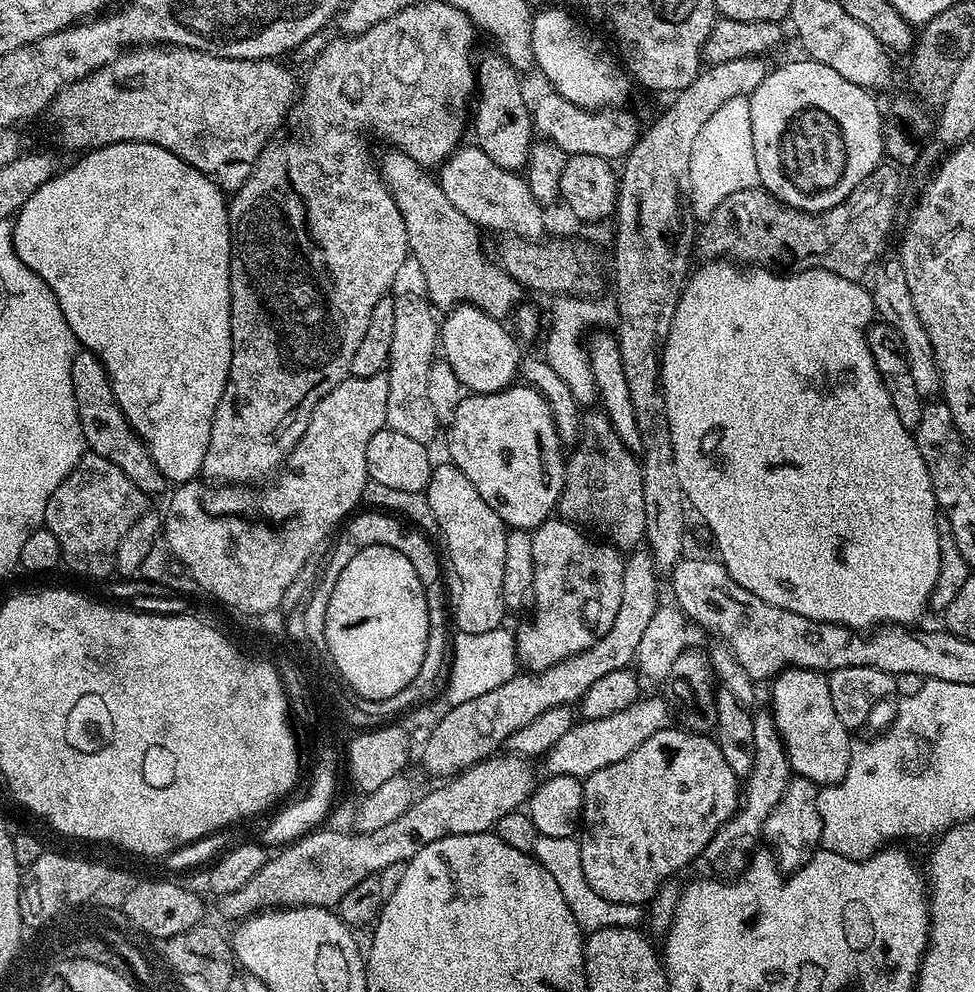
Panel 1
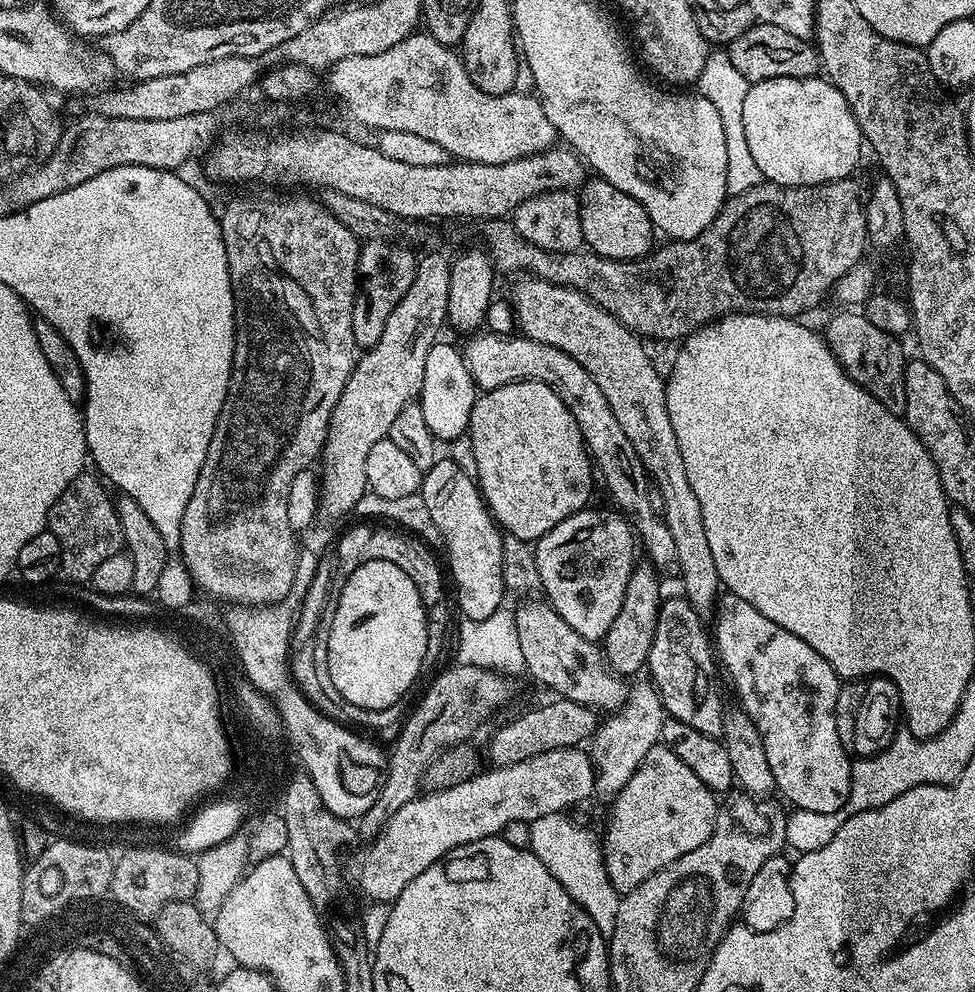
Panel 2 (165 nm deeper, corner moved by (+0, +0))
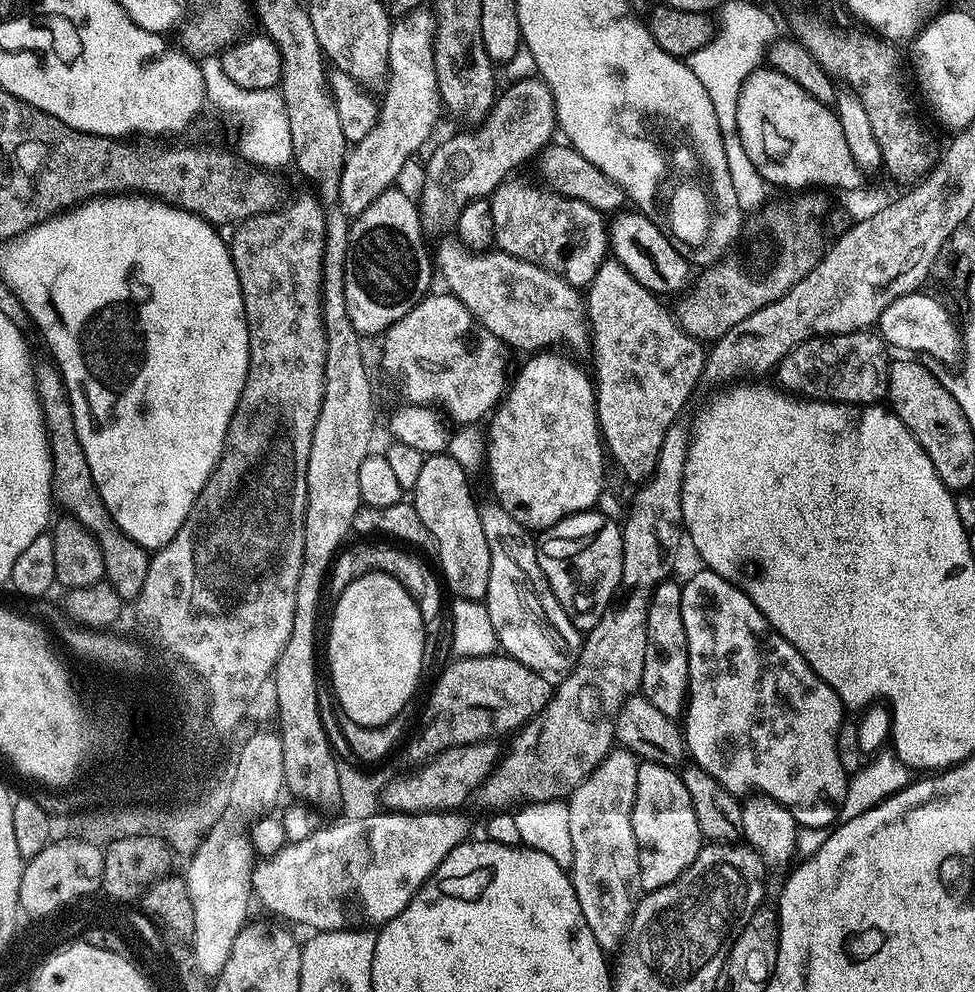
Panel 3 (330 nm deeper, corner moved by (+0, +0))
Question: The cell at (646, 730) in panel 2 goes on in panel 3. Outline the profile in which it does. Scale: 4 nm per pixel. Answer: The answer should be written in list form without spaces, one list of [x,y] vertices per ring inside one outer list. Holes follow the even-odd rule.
[[[623,746],[613,747],[604,761],[573,790],[571,796],[567,797],[566,800],[568,809],[570,810],[570,842],[574,842],[574,858],[572,859],[572,866],[570,869],[572,885],[578,894],[578,906],[582,906],[582,918],[586,918],[586,926],[590,926],[591,932],[594,933],[594,938],[598,938],[598,946],[606,954],[615,953],[620,945],[623,944],[624,935],[628,932],[628,923],[632,920],[632,915],[636,909],[636,903],[639,902],[642,895],[638,846],[636,845],[634,826],[632,825],[632,811],[634,810],[634,798],[636,797],[636,787],[638,786],[639,769],[640,764],[638,763],[638,757],[634,753],[629,752],[628,749]]]

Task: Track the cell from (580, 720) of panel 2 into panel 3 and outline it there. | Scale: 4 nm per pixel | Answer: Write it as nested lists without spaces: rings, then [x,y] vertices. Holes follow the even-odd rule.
[[[480,740],[476,744],[463,744],[457,748],[447,748],[437,756],[431,757],[427,762],[421,763],[417,772],[410,776],[400,776],[397,780],[389,779],[382,789],[382,804],[385,809],[394,812],[444,812],[447,810],[463,809],[463,804],[467,802],[468,795],[475,793],[477,789],[487,780],[488,775],[496,767],[502,756],[502,749],[496,745],[499,743],[492,740]]]

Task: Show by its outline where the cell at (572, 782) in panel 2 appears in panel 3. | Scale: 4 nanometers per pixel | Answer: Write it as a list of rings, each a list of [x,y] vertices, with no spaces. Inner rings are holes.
[[[391,810],[377,811],[375,816],[370,818],[347,818],[341,819],[341,824],[332,824],[329,828],[317,827],[306,838],[302,838],[302,842],[297,844],[286,843],[284,848],[275,856],[265,859],[263,862],[257,863],[252,869],[252,890],[255,899],[261,900],[270,911],[281,916],[284,920],[293,920],[296,924],[309,924],[312,930],[316,932],[338,932],[336,924],[340,924],[340,896],[348,896],[348,892],[356,892],[356,896],[360,896],[360,900],[364,900],[364,908],[368,908],[368,912],[372,912],[372,916],[376,916],[376,926],[387,924],[384,916],[389,916],[392,920],[395,918],[392,912],[396,914],[396,908],[403,910],[412,900],[413,894],[418,891],[425,880],[431,876],[434,869],[442,863],[450,854],[450,850],[454,850],[458,845],[465,843],[469,839],[468,824],[460,817],[461,813],[456,810],[447,810],[444,812],[394,812]]]

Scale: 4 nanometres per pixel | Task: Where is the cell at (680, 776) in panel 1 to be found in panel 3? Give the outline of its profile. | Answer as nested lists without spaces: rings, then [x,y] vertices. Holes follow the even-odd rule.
[[[649,760],[640,764],[632,825],[638,846],[640,887],[644,892],[653,892],[674,882],[689,868],[694,858],[698,858],[702,847],[698,818],[694,818],[690,790],[686,790],[675,767]]]

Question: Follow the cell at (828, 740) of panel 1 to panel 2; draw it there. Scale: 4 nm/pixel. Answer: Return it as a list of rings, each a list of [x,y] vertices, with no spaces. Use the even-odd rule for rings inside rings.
[[[724,594],[719,597],[714,612],[714,640],[719,655],[720,652],[724,655],[732,684],[740,695],[739,707],[744,709],[758,730],[778,792],[789,800],[792,808],[814,810],[818,814],[837,812],[848,801],[853,766],[853,761],[848,760],[849,749],[838,742],[838,726],[834,722],[834,706],[838,702],[841,677],[836,675],[834,666],[830,666],[830,662],[814,650],[814,646],[802,642],[798,634],[790,634],[790,630],[778,626],[778,622],[770,622],[770,618],[754,610],[750,602]]]

